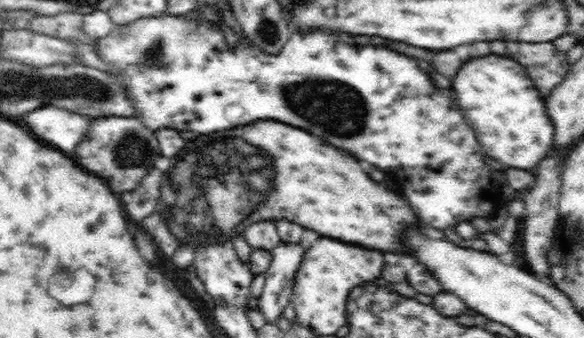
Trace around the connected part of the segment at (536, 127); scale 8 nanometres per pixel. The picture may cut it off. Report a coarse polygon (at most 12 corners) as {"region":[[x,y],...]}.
{"region":[[518,61],[463,62],[456,100],[490,157],[536,169],[555,142]]}

